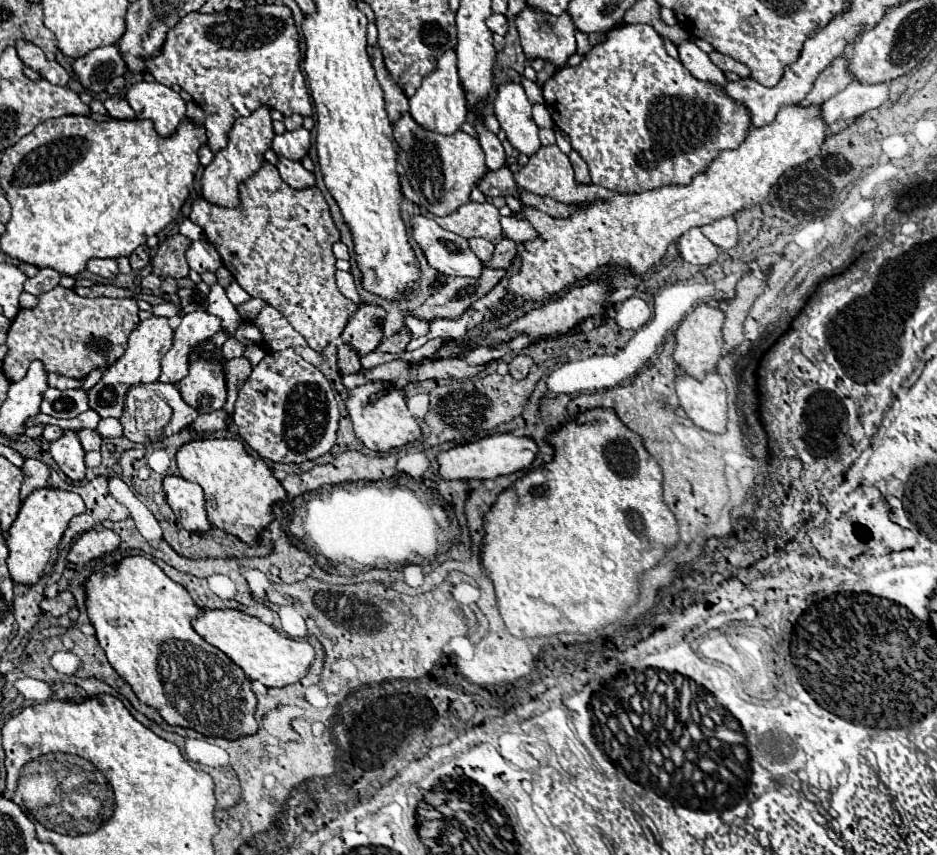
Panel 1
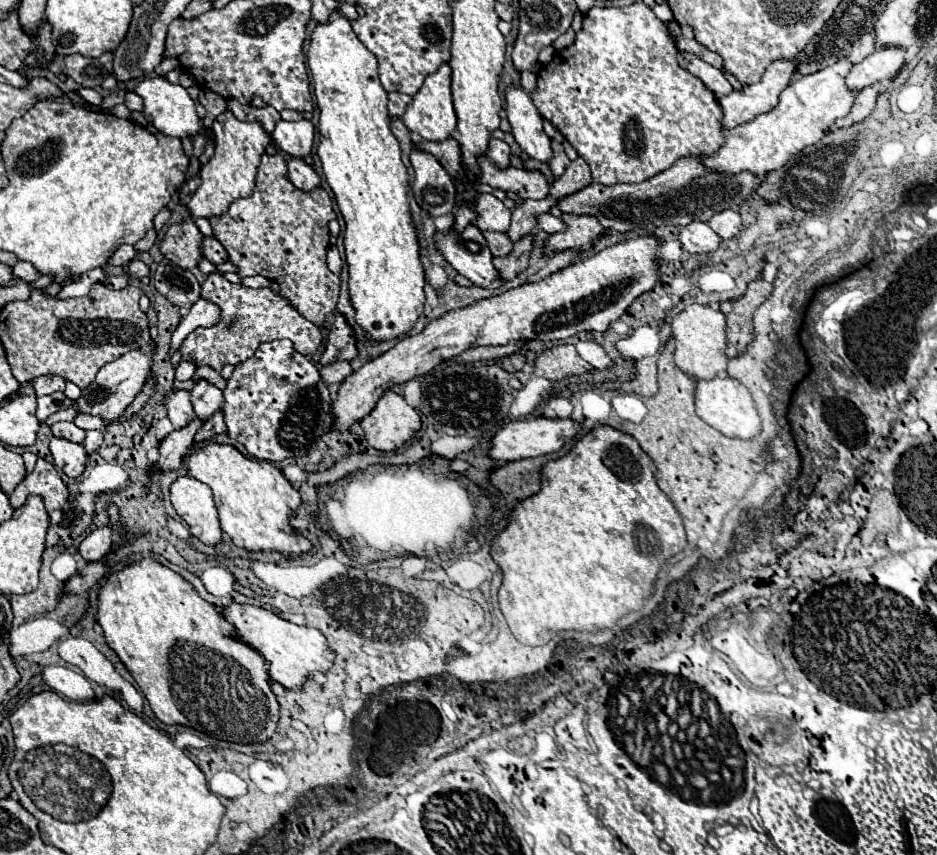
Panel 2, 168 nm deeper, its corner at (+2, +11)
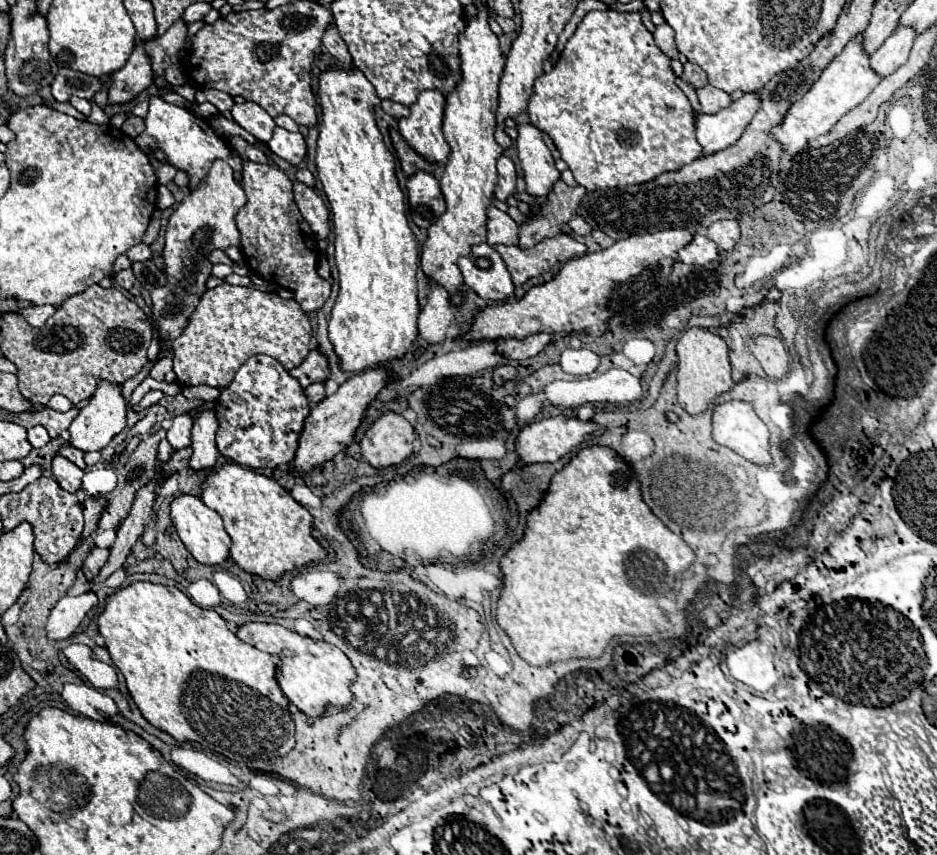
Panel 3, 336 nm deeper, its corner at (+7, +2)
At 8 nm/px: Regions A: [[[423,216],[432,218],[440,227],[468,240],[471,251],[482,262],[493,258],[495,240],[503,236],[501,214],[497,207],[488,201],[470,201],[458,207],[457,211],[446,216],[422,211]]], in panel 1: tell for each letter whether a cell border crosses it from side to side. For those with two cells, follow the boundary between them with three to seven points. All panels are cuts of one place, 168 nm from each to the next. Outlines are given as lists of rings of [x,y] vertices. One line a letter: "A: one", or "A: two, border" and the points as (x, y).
A: two, border (467, 239), (473, 236), (482, 236), (494, 242)

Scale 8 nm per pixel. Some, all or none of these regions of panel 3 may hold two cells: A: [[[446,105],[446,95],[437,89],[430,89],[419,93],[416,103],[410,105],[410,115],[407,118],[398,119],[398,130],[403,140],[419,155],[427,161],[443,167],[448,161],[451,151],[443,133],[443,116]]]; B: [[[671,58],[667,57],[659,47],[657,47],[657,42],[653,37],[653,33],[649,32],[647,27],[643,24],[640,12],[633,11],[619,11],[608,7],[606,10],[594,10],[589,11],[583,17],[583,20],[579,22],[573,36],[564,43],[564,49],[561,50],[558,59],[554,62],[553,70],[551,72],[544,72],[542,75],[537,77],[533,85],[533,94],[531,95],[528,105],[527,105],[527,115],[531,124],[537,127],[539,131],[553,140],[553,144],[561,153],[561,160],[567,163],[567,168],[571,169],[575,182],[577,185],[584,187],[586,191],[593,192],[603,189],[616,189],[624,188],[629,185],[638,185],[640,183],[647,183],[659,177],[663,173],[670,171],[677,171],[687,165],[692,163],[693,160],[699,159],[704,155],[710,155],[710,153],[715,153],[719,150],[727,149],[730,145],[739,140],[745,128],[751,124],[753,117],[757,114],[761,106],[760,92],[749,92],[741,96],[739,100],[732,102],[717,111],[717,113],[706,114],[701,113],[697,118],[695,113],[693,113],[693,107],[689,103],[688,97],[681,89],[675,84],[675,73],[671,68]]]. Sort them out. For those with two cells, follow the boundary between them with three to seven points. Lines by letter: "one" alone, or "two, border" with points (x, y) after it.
A: one
B: two, border (696, 118), (694, 121), (695, 137), (702, 146), (704, 154)

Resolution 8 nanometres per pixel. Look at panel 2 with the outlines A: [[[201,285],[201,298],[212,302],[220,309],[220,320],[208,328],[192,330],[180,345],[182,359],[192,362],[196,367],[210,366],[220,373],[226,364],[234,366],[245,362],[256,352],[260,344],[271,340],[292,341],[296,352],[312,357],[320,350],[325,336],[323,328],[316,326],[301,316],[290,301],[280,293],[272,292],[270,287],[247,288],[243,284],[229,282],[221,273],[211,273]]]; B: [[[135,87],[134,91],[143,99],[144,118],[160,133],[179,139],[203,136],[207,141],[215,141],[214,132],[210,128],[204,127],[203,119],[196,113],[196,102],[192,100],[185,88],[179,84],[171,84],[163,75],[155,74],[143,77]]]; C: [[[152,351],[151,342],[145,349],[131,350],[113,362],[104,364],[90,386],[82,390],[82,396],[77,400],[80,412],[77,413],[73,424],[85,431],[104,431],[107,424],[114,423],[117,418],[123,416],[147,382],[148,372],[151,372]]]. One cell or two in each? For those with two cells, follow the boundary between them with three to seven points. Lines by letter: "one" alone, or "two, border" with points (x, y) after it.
A: one
B: one
C: two, border (80, 412), (98, 415), (107, 423)

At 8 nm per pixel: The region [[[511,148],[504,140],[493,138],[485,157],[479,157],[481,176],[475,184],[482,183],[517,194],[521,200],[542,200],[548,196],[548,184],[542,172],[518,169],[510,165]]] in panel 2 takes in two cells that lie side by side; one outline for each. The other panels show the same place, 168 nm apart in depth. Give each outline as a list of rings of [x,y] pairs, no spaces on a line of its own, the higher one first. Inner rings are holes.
[[[493,138],[489,143],[489,148],[485,157],[494,163],[500,170],[505,170],[510,165],[511,148],[504,140]]]
[[[479,157],[481,176],[475,184],[482,183],[517,194],[521,200],[542,200],[548,196],[551,184],[548,184],[542,172],[531,169],[518,169],[513,166],[500,170],[487,157]]]

